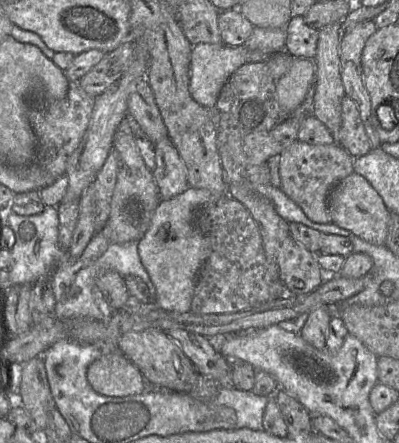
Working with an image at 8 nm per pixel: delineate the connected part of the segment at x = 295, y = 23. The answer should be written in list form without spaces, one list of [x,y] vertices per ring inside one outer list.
[[[292,16],[285,29],[285,50],[293,57],[313,59],[316,55],[319,30],[307,25],[302,16]]]

